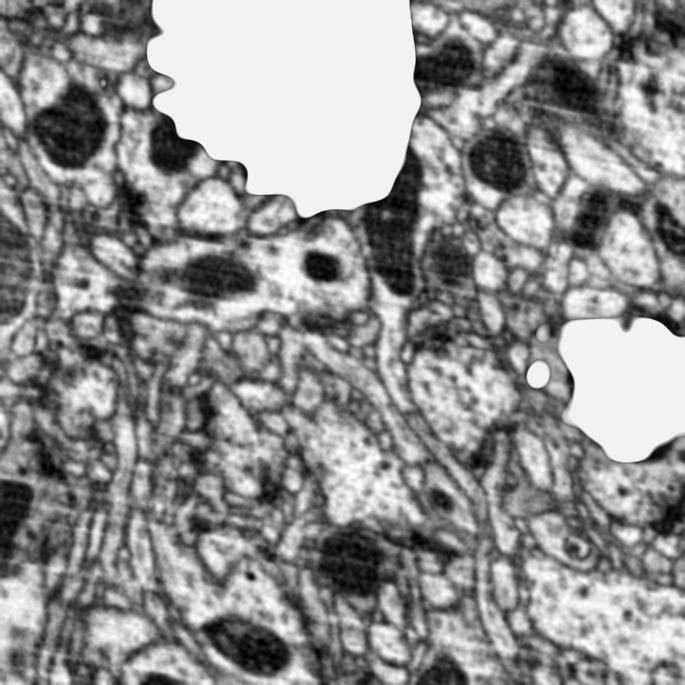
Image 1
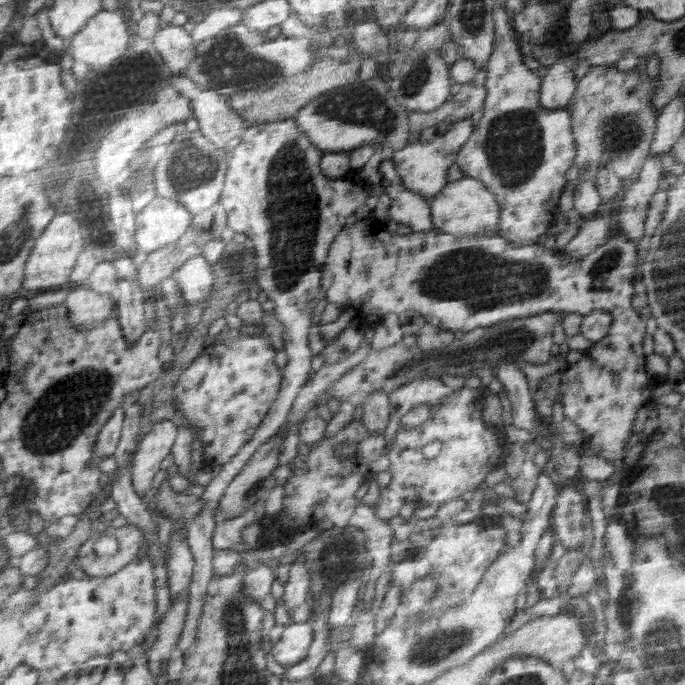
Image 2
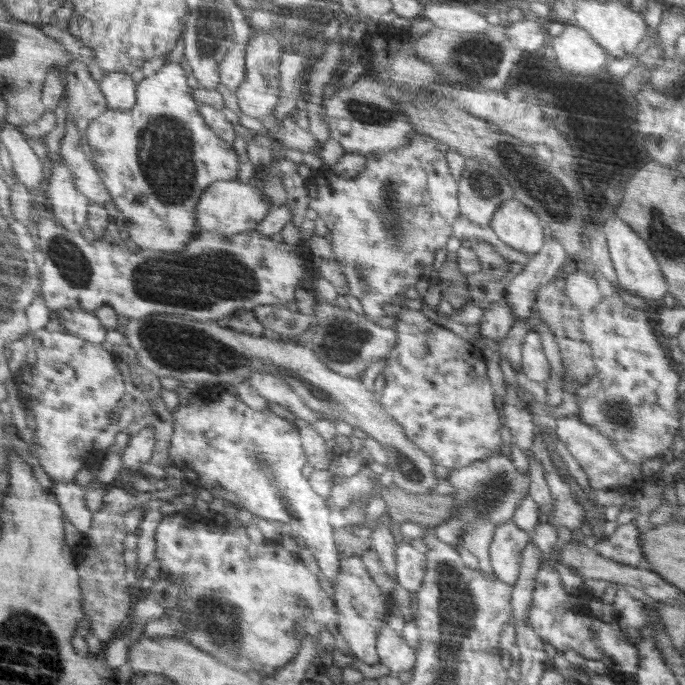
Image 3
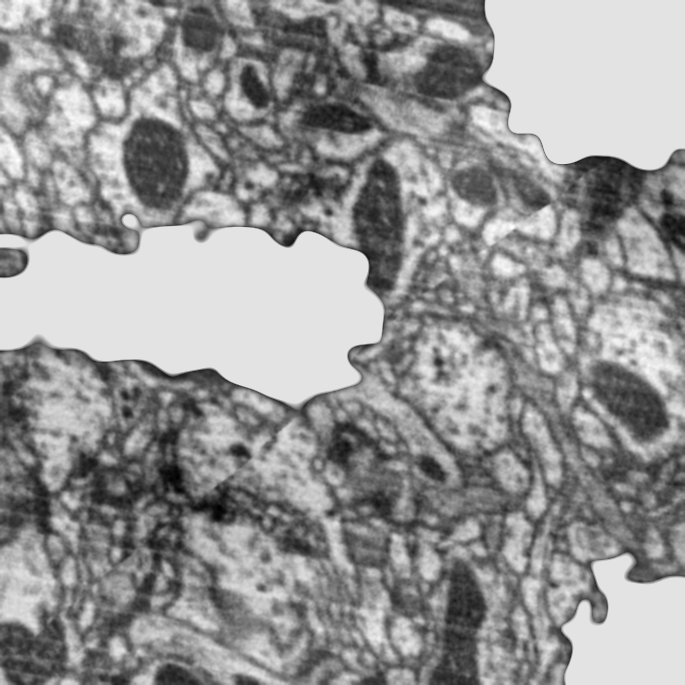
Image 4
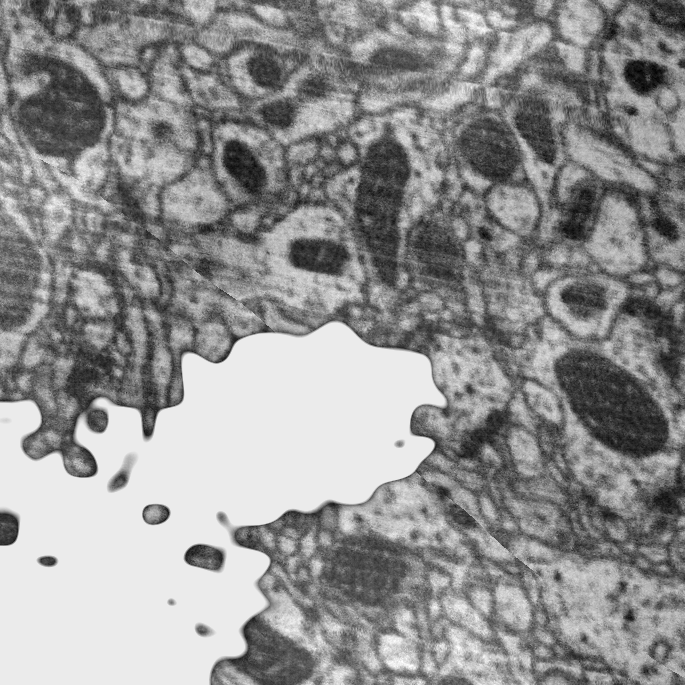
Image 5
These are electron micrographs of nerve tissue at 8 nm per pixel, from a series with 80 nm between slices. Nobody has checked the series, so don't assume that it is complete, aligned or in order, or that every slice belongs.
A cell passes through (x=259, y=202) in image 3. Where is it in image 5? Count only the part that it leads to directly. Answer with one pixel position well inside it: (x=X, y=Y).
(x=195, y=203)

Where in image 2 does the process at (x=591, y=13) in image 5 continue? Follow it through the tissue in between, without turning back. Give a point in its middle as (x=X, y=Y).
(x=102, y=41)

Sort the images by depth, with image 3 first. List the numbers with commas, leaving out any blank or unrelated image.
3, 4, 2, 1, 5

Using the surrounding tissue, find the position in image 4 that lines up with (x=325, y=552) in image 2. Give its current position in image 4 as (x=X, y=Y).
(x=371, y=542)

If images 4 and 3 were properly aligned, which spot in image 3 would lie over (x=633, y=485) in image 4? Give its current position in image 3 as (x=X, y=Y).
(x=621, y=495)

